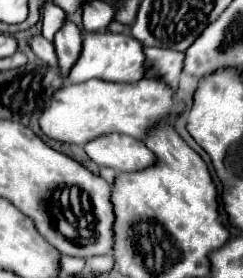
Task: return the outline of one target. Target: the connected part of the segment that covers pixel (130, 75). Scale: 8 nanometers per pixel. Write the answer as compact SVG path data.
M108 31L84 33L82 53L80 53L80 59L76 61L74 69L70 71L70 81L84 83L90 79L100 79L100 81L108 81L108 83L136 83L146 73L144 61L146 61L144 47L132 35L108 33Z

